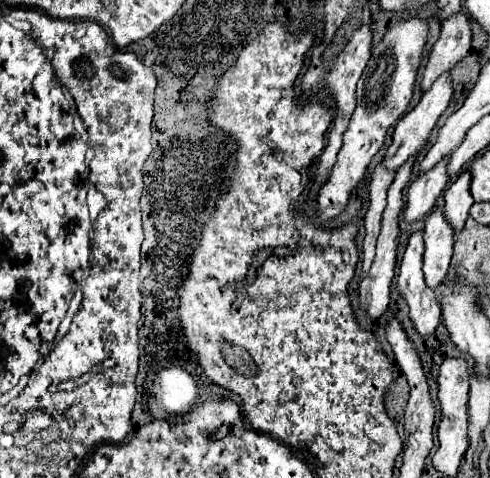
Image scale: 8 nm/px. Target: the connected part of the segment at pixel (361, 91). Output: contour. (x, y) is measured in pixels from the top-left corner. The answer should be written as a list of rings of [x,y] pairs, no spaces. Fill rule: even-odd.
[[[417,15],[395,19],[385,37],[373,49],[373,55],[363,71],[363,77],[357,85],[357,109],[351,115],[349,127],[343,135],[343,147],[337,155],[337,163],[331,169],[331,175],[323,189],[319,191],[319,219],[329,221],[337,217],[349,199],[351,189],[359,183],[365,175],[367,165],[371,163],[373,155],[383,147],[387,131],[397,123],[405,113],[413,97],[415,79],[419,65],[425,57],[425,45],[429,37],[429,23]]]

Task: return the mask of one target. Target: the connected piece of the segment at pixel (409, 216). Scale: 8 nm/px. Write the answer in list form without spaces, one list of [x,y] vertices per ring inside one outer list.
[[[445,155],[439,165],[435,165],[431,171],[423,171],[411,185],[407,191],[407,209],[403,213],[405,221],[415,223],[417,219],[421,219],[423,215],[427,215],[437,199],[441,197],[441,193],[445,191],[445,187],[449,185],[451,177],[449,177],[449,155]]]

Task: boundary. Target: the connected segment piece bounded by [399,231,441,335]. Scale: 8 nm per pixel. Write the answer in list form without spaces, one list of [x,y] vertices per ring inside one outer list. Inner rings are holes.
[[[415,231],[399,267],[399,293],[409,305],[409,317],[421,335],[431,335],[441,323],[435,291],[423,277],[423,231]]]

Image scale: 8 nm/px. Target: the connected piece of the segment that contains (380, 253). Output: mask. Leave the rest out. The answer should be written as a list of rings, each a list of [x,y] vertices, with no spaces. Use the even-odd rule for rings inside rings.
[[[413,155],[411,159],[407,159],[407,161],[397,169],[397,177],[395,177],[393,185],[389,187],[389,193],[387,193],[387,207],[385,207],[383,223],[381,223],[381,235],[379,235],[379,239],[377,239],[377,255],[375,255],[375,261],[373,261],[373,265],[371,265],[369,275],[361,281],[361,287],[359,287],[361,307],[363,307],[373,319],[379,319],[381,315],[385,315],[385,311],[387,311],[387,307],[389,307],[391,281],[393,281],[393,277],[395,277],[397,247],[399,247],[399,237],[401,237],[399,219],[401,219],[401,213],[403,213],[403,205],[405,205],[405,203],[403,203],[403,189],[407,187],[409,179],[411,179],[411,171],[413,171],[415,159],[417,159],[417,155]]]

